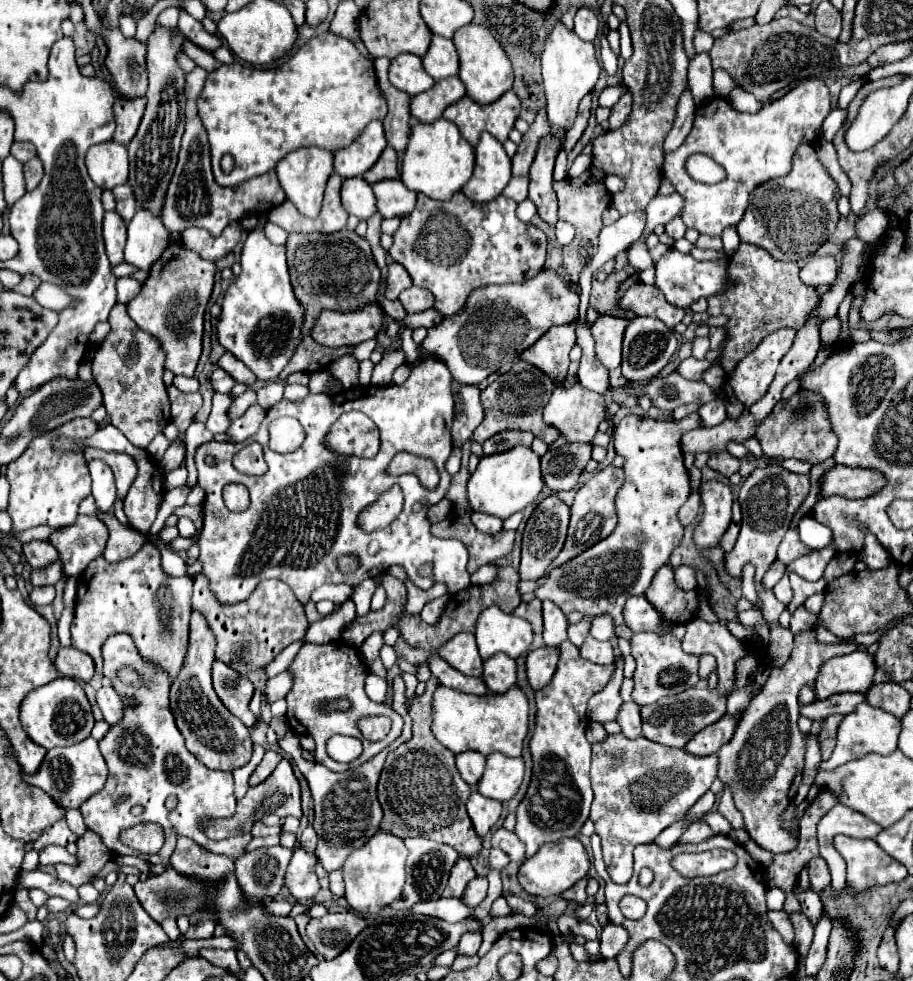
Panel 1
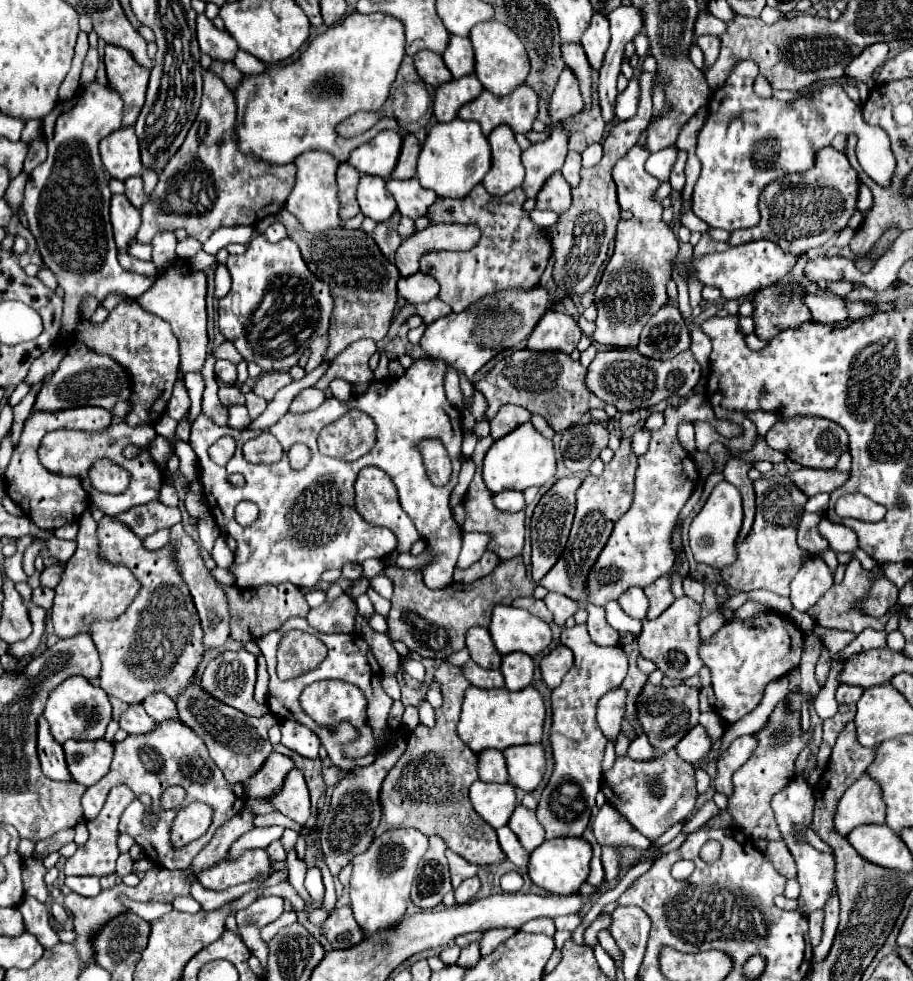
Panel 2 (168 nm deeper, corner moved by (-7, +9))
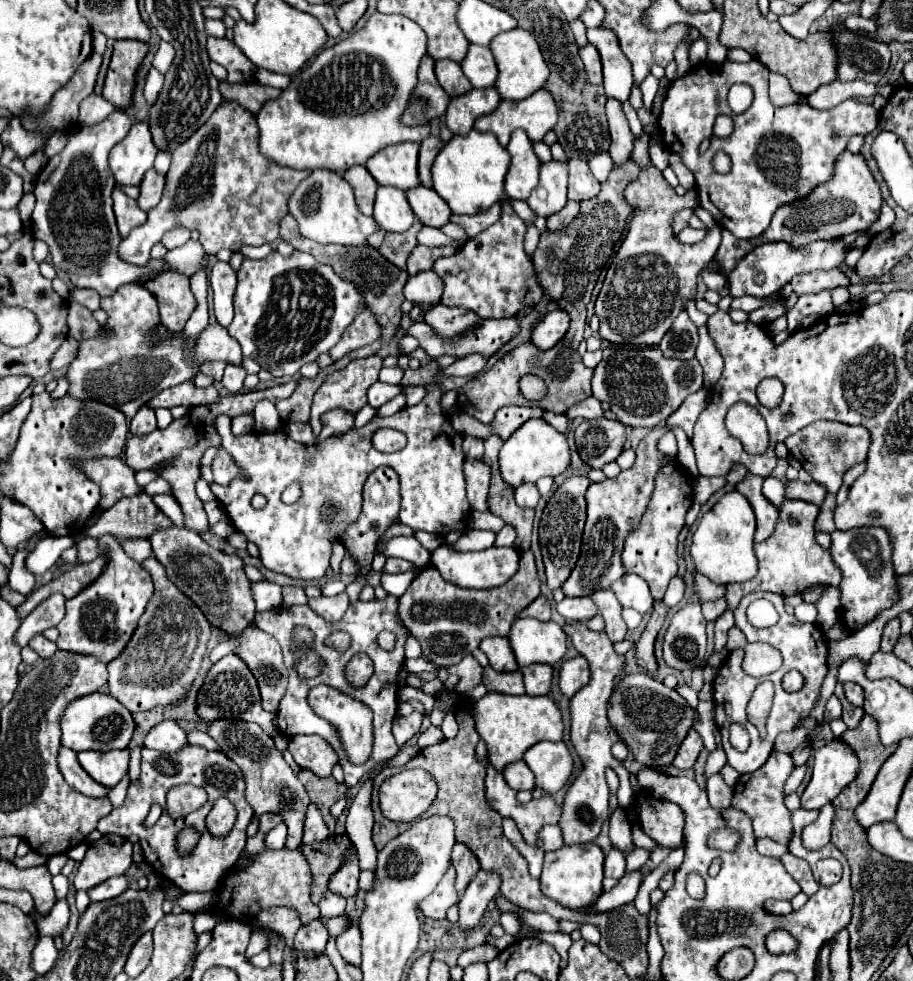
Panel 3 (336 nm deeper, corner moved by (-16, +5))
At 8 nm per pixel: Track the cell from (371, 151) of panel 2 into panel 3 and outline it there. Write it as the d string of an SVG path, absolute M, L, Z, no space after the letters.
M418 143L390 145L368 159L366 169L380 183L396 189L414 189L420 185L418 177Z

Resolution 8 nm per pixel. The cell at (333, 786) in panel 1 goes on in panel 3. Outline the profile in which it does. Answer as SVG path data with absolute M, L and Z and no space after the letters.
M350 847L348 855L344 859L344 865L340 867L338 873L332 875L330 879L330 891L348 899L354 897L358 893L358 875L360 875L360 867L358 867L358 855L356 849Z

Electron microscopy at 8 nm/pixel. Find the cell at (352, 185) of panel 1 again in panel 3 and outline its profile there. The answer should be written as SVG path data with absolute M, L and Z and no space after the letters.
M378 187L374 219L384 231L404 233L414 223L412 207L408 205L406 193L394 187Z

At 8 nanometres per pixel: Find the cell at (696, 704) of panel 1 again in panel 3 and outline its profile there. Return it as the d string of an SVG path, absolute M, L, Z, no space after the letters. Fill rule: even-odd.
M626 673L620 675L614 685L612 697L608 701L608 721L638 763L658 769L672 763L682 737L692 727L694 711L684 701L684 697L680 697L674 689L668 689L654 677L646 673ZM666 733L670 733L670 737L666 739L666 743L662 743L660 735L664 737Z

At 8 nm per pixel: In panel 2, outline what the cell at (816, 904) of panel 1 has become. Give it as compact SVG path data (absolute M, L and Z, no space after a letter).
M823 915L809 917L809 938L812 947L816 947L822 938Z

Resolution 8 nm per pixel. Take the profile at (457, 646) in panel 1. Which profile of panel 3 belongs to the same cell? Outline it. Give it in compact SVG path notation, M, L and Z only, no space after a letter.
M488 637L480 643L480 649L486 653L486 657L490 659L490 667L494 667L496 671L516 671L518 669L508 637Z

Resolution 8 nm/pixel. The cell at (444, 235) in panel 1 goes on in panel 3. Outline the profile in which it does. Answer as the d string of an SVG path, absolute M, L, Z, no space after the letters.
M504 203L502 219L484 233L466 241L458 253L434 263L434 271L444 281L442 303L454 307L466 307L484 319L504 319L514 317L522 307L538 303L542 299L542 287L538 285L532 259L524 251L524 221L514 213L514 209Z

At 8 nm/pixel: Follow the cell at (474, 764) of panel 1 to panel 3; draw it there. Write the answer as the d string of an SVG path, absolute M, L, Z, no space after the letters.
M518 761L518 763L512 763L504 769L504 779L508 781L508 785L516 791L530 791L536 787L536 781L534 781L534 773L530 771L530 767L524 763L524 761Z

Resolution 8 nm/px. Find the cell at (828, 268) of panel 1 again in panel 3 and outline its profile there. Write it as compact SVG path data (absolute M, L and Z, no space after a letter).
M830 269L830 271L810 271L796 275L790 281L790 285L796 295L804 295L804 293L830 291L834 287L848 287L850 279L840 269Z

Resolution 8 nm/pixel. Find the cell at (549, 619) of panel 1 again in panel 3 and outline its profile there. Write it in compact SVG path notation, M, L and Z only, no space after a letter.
M566 597L564 601L560 601L556 605L556 609L566 621L588 621L598 613L598 609L590 597L578 597L578 599Z

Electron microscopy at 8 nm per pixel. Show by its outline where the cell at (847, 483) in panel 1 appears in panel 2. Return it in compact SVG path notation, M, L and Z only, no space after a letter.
M799 469L795 473L789 473L791 481L799 485L799 489L807 495L813 497L817 493L833 493L839 489L847 477L851 477L849 471L839 471L839 469Z

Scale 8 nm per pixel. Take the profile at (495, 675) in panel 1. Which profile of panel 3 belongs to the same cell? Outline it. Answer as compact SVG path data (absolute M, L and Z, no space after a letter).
M528 665L522 669L526 693L528 695L548 695L552 685L552 667L550 665Z

